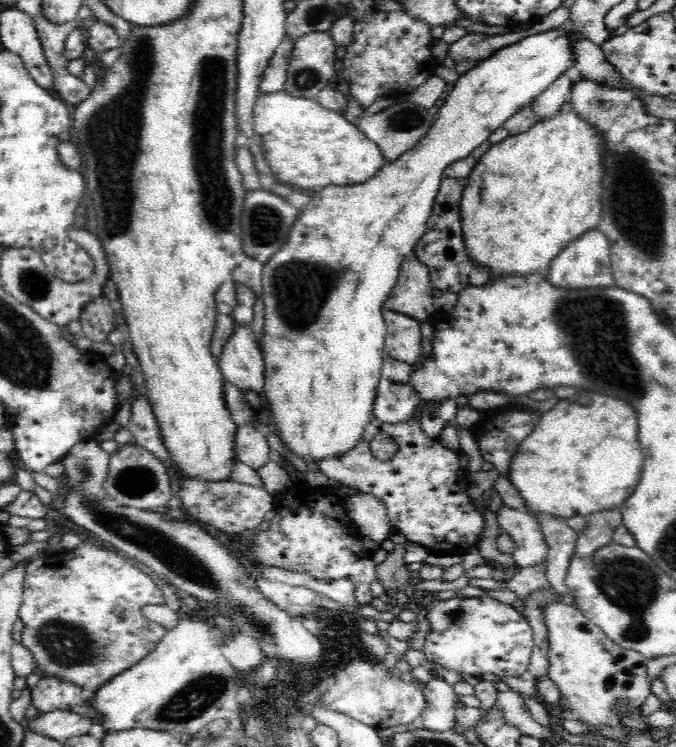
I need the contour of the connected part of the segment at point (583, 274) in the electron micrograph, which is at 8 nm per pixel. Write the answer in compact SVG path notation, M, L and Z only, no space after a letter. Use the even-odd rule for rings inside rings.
M598 228L584 232L580 238L572 241L550 262L544 273L548 281L556 287L581 289L614 286L615 280L611 269L610 242Z

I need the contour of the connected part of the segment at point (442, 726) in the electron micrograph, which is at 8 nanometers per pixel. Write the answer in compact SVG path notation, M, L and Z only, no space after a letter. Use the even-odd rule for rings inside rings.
M432 677L422 685L426 697L426 708L422 712L422 727L424 730L453 730L457 722L455 703L457 694L454 687L442 678Z

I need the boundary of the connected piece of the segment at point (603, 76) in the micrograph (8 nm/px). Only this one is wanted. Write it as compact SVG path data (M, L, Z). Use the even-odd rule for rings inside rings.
M569 21L565 25L567 25L566 29L572 29L572 32L568 34L570 37L568 41L572 43L574 66L580 71L580 76L622 90L623 80L620 73L606 60L601 45L594 44L578 29L570 27Z

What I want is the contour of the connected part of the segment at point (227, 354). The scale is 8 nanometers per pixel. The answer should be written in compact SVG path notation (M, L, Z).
M251 325L234 328L219 358L224 379L241 391L254 390L262 394L265 383L264 355L253 335Z

